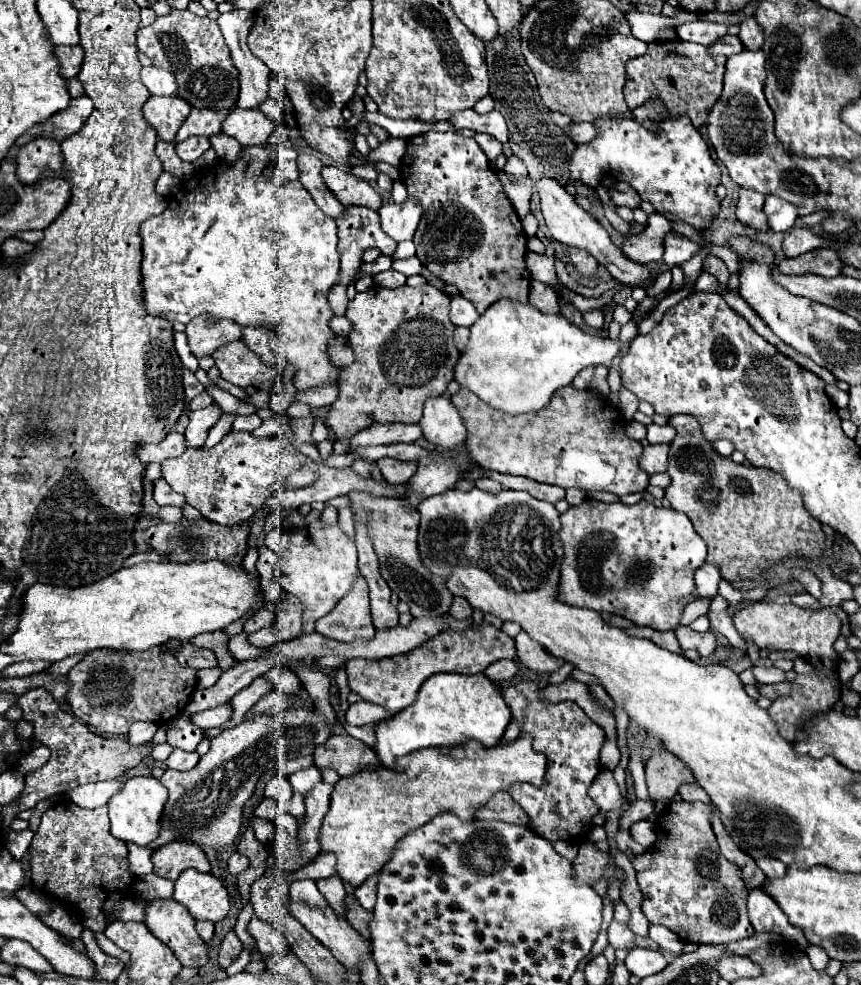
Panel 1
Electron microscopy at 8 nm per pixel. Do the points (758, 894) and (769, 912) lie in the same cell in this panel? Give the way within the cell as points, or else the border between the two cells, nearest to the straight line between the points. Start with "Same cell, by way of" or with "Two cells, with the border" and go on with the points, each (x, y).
Same cell, by way of (767, 902)

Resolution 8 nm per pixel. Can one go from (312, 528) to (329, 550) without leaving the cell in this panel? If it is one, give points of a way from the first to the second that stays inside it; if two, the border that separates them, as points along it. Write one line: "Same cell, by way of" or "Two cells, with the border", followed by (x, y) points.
Same cell, by way of (318, 540)

